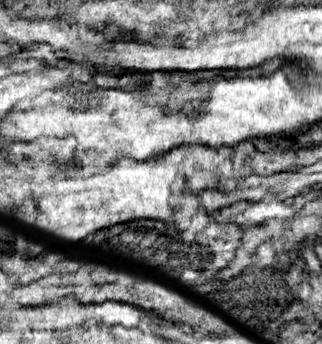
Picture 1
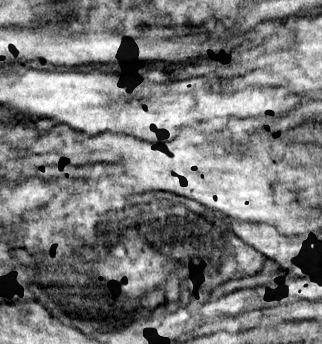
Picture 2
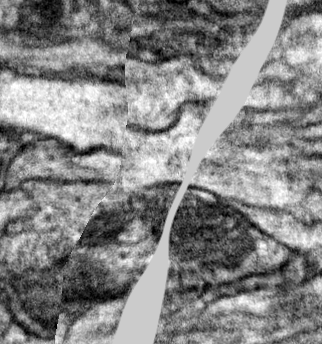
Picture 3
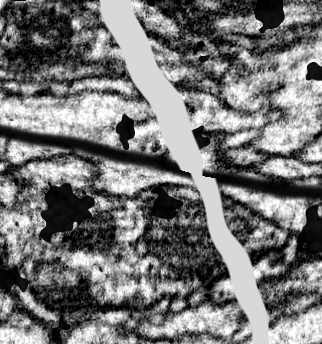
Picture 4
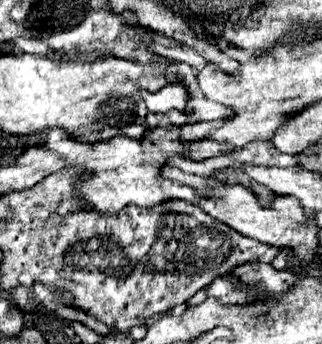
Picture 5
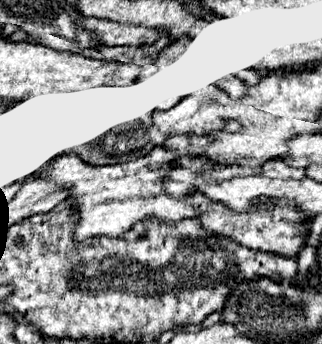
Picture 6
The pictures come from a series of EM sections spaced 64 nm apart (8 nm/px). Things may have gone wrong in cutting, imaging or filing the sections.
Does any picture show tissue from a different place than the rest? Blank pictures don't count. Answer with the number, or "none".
none

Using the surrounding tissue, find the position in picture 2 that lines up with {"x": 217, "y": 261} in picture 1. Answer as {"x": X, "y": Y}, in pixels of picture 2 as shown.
{"x": 92, "y": 235}

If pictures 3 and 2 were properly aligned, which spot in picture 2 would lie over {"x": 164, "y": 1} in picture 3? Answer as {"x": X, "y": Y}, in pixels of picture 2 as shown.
{"x": 181, "y": 26}

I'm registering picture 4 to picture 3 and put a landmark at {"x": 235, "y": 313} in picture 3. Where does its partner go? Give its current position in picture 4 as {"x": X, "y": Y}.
{"x": 197, "y": 325}

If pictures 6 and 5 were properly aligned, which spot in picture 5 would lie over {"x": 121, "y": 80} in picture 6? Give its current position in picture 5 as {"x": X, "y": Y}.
{"x": 117, "y": 82}

